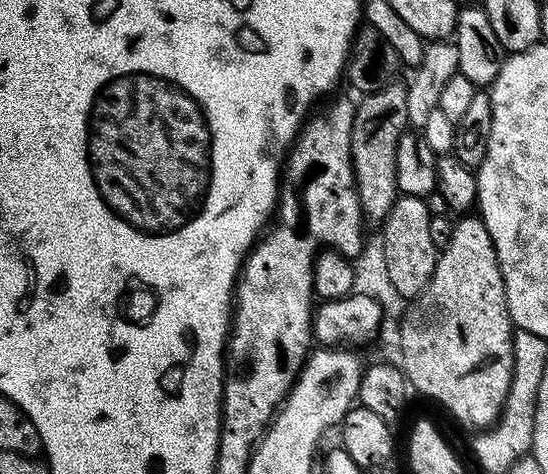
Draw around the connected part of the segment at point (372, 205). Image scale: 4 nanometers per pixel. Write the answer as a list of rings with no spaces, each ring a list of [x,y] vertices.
[[[390,82],[383,86],[383,90],[364,93],[355,104],[355,118],[351,126],[351,162],[361,213],[369,222],[384,221],[399,195],[395,182],[395,150],[399,150],[399,138],[403,138],[410,122],[405,84],[397,83]]]

